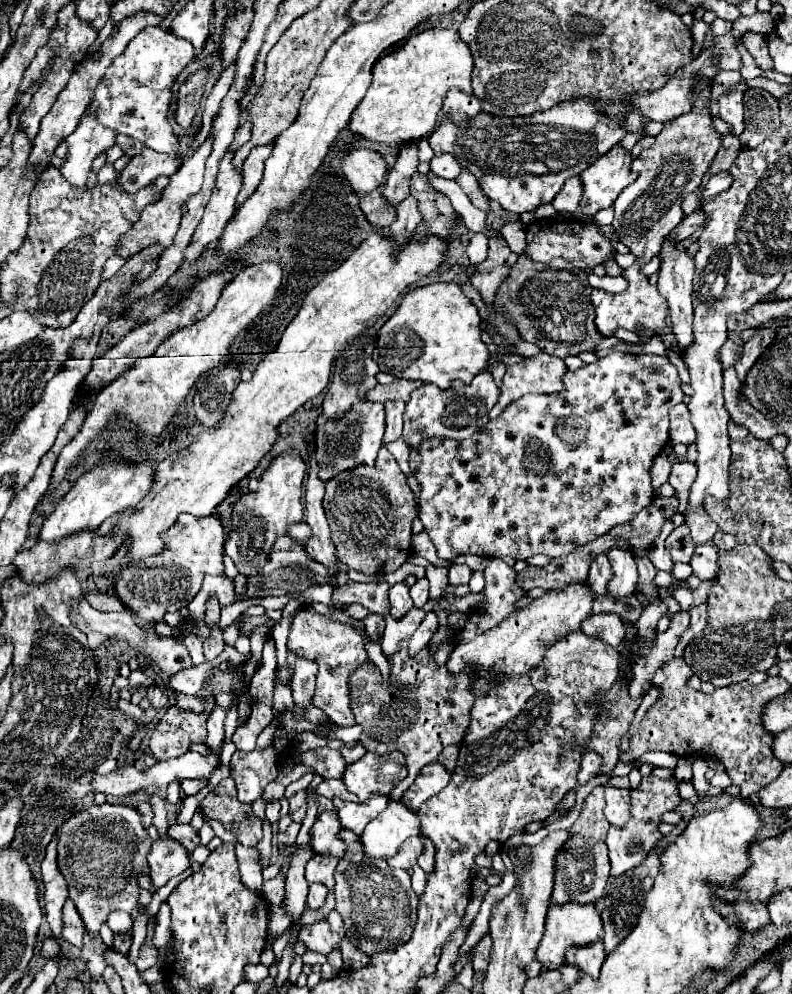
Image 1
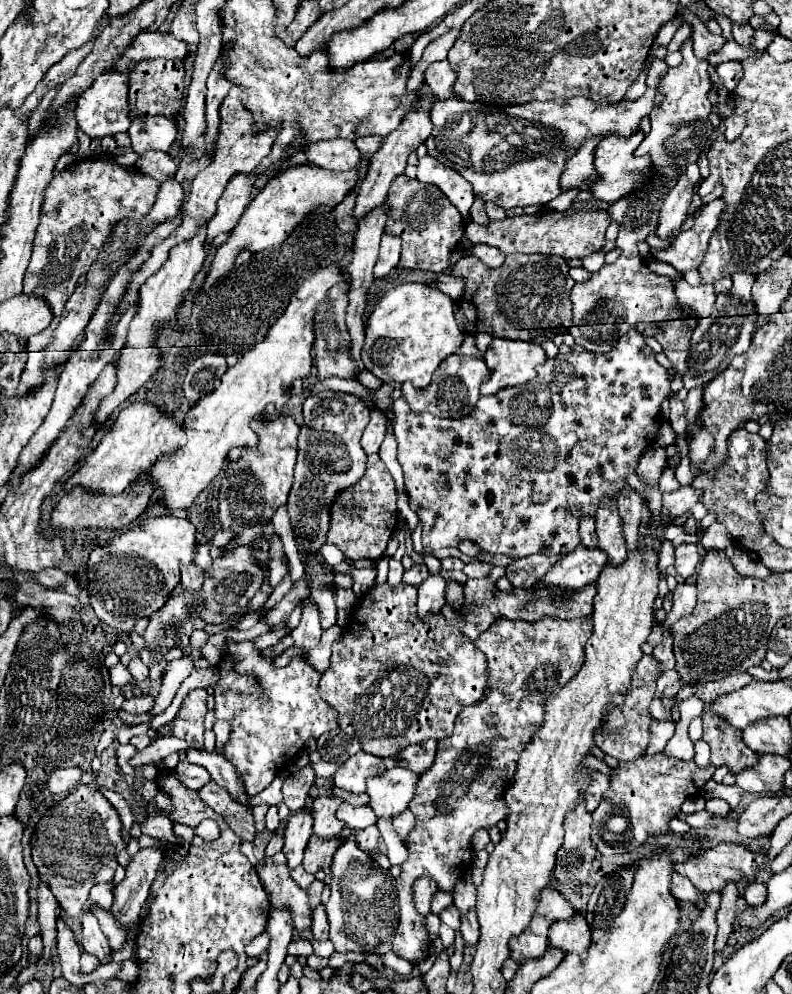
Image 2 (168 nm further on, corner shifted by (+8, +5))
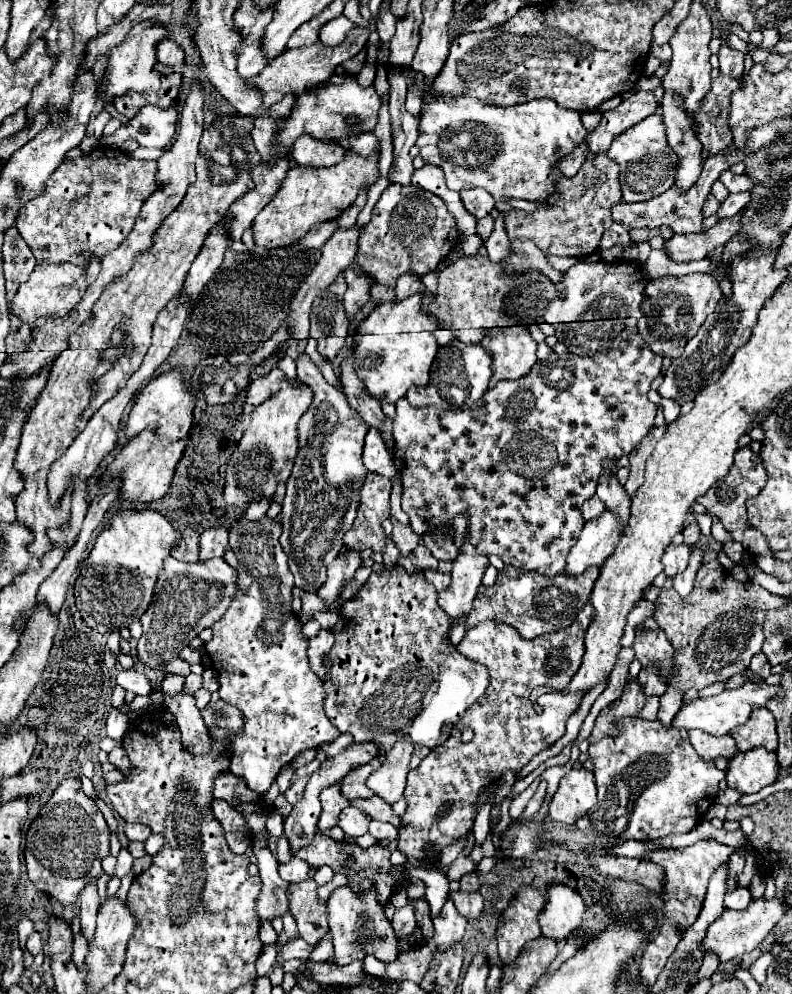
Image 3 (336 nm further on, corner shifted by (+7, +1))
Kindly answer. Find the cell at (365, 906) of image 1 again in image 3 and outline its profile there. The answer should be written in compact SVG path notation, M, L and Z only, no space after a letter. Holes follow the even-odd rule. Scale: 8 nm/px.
M338 887L328 899L328 921L334 945L334 965L348 965L356 959L364 959L366 955L374 955L376 959L390 963L398 955L398 939L390 921L384 917L384 909L378 905L376 895L370 891L364 897L354 895L350 887Z

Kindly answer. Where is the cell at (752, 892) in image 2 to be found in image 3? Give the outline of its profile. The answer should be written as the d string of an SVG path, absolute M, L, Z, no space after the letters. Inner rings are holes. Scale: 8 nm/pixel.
M736 887L734 891L728 891L724 897L724 905L728 909L746 909L750 905L750 891L746 887Z

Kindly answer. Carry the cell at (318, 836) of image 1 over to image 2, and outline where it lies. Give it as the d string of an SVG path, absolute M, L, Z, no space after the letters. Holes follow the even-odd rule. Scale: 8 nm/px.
M321 795L313 799L311 805L311 817L313 817L313 833L321 839L335 839L341 835L345 823L335 817L337 807L341 805L341 799L331 795Z

